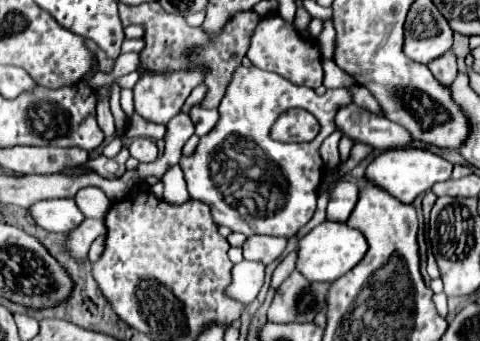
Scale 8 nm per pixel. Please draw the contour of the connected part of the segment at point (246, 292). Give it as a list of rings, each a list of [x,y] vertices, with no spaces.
[[[243,260],[235,264],[233,282],[227,288],[229,296],[233,296],[233,300],[239,300],[241,304],[251,304],[263,286],[263,270],[265,266],[259,262]]]

